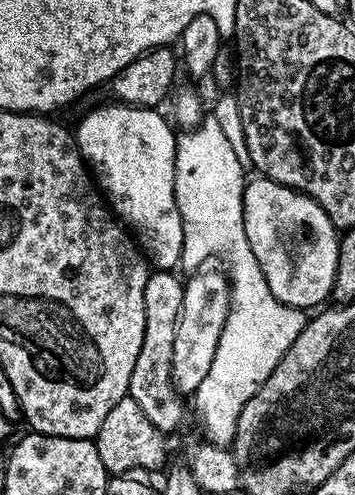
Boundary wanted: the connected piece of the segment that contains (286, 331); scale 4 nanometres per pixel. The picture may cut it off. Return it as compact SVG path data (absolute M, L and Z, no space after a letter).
M212 119L201 120L191 131L184 131L176 139L176 170L174 171L174 195L176 210L182 215L184 228L184 246L180 256L180 265L188 271L201 268L203 261L211 257L220 257L224 253L226 276L232 290L232 302L226 319L226 327L218 339L218 347L214 351L214 363L210 363L210 371L206 371L206 379L202 379L202 387L194 395L196 413L204 424L204 433L209 442L215 446L231 446L236 438L238 415L242 415L242 407L266 383L270 371L278 367L282 355L298 339L298 335L306 324L306 313L303 309L295 309L278 299L270 291L270 283L266 283L266 275L262 275L262 267L258 267L258 259L254 259L254 251L246 239L244 230L244 186L246 173L238 163L234 150L226 139L221 125Z

